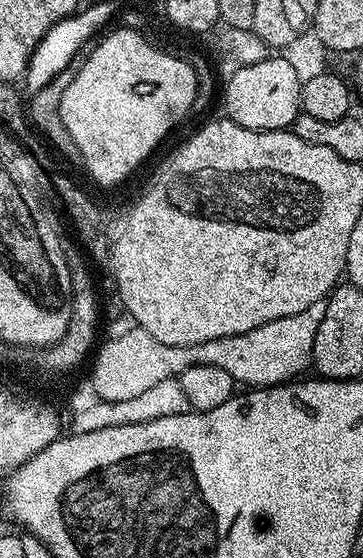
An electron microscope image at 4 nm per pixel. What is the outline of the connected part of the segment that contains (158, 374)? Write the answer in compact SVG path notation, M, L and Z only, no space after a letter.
M324 303L313 304L307 310L299 310L299 314L275 318L275 322L247 330L247 334L211 338L211 342L195 346L163 346L163 342L155 342L155 338L151 338L151 334L142 328L133 328L127 334L109 336L106 344L96 349L92 357L91 383L99 401L105 404L125 404L140 396L148 397L153 387L158 387L164 380L174 379L180 372L196 364L219 366L219 370L227 370L227 374L231 374L238 385L245 384L241 386L253 390L293 382L302 375L300 372L305 367L308 369L313 363L313 343L324 313Z

